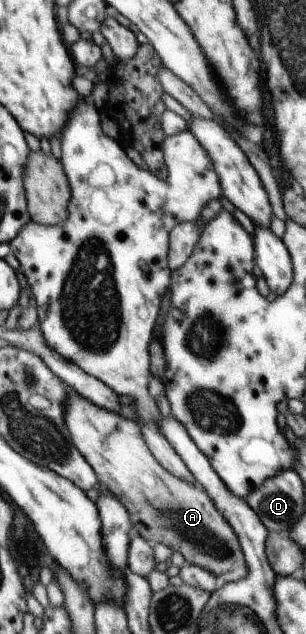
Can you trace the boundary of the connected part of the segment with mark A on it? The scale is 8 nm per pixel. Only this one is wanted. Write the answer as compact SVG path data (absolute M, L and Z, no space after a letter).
M71 389L70 396L65 400L65 418L66 428L69 430L76 450L82 452L82 458L90 462L94 470L98 470L100 490L102 492L110 490L125 506L133 526L133 533L142 536L150 543L164 543L181 554L188 562L203 567L215 577L221 576L222 582L237 581L249 573L238 535L229 525L228 520L216 509L206 490L197 483L186 483L168 474L152 458L142 439L138 422L126 419L125 415L118 415L117 412L94 406Z

